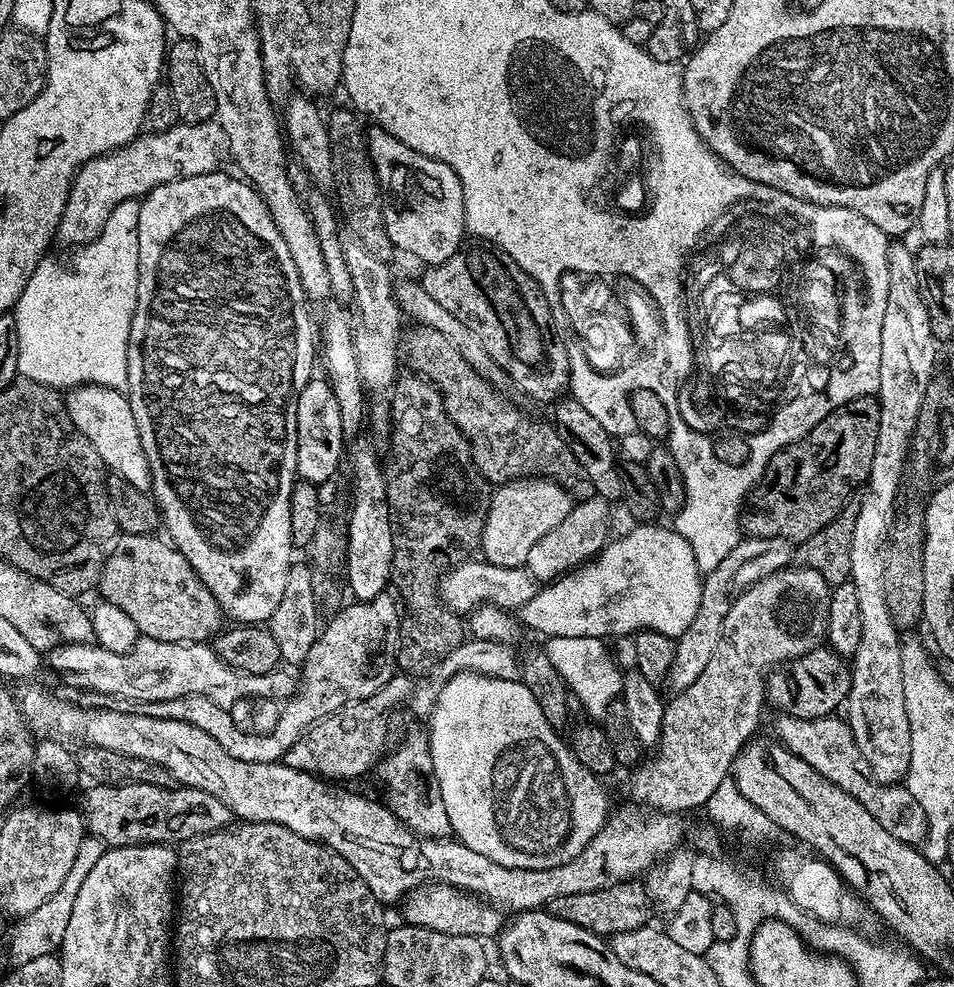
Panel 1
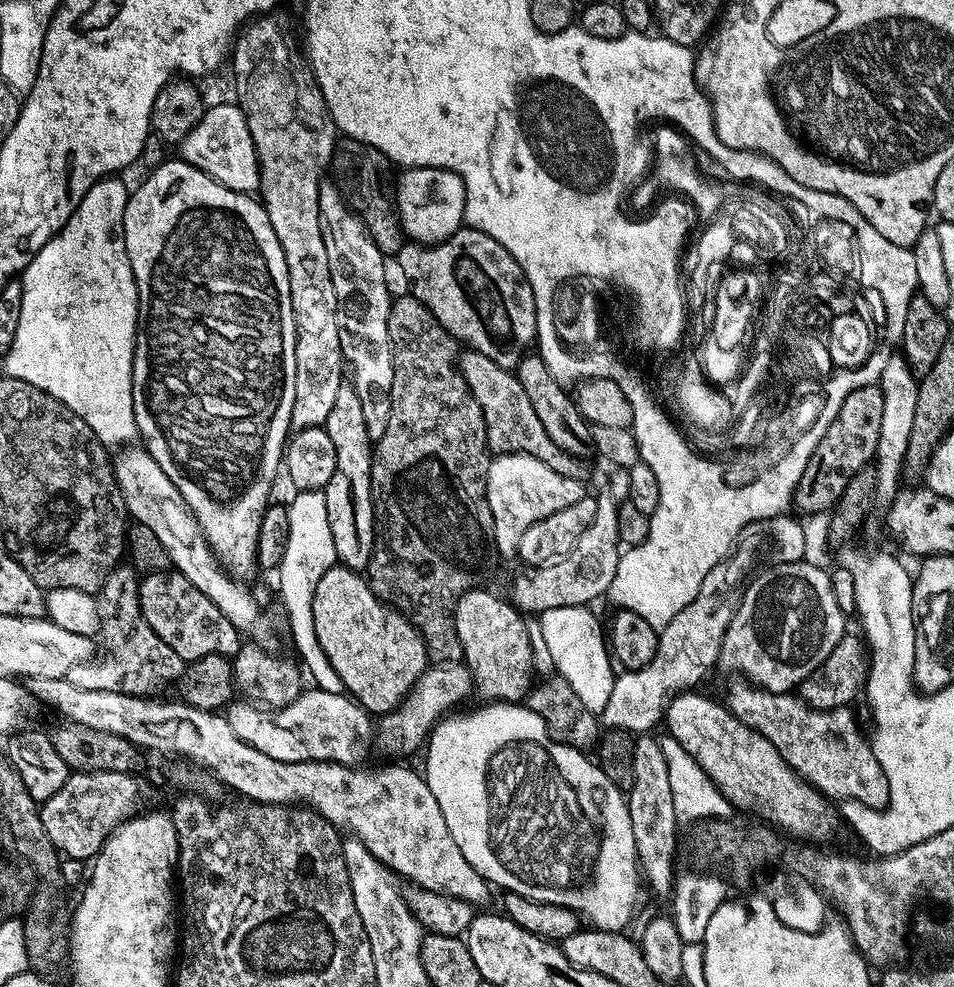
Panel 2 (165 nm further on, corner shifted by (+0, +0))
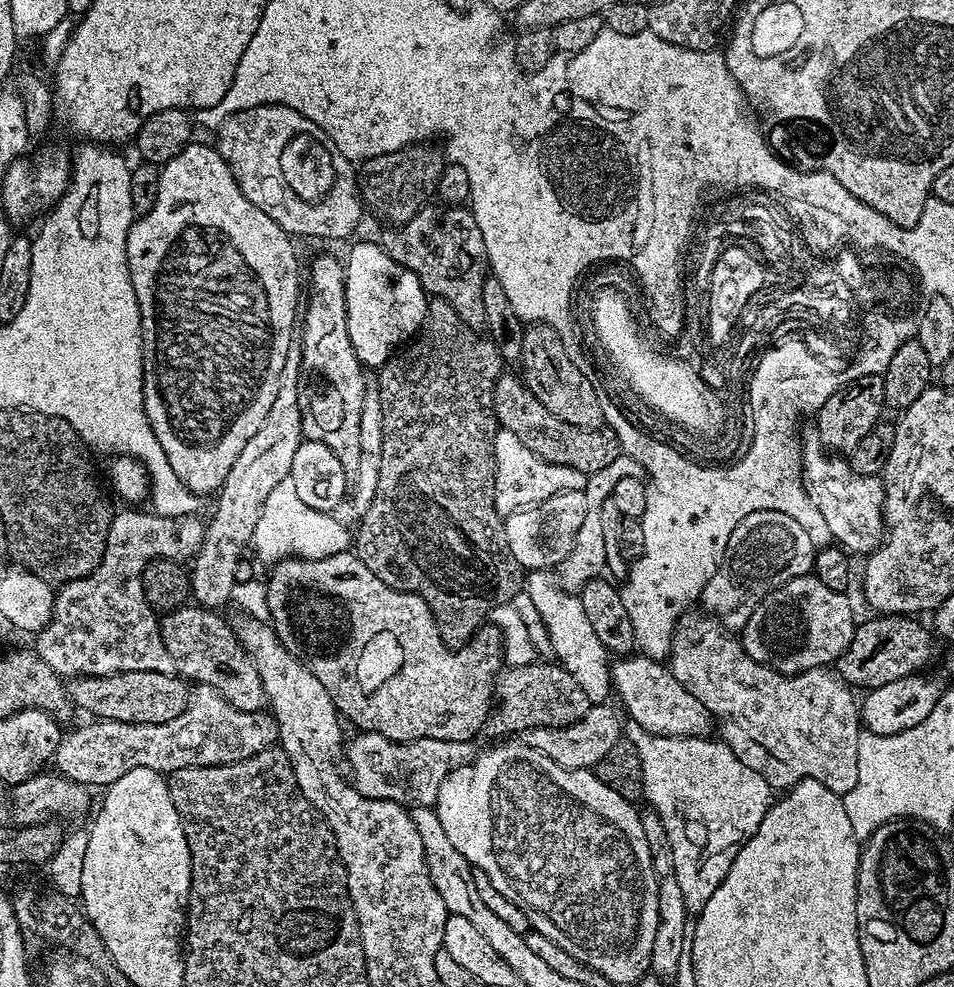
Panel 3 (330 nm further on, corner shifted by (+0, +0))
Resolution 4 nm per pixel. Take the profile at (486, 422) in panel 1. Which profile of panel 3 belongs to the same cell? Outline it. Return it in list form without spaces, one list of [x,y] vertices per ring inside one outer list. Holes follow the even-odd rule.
[[[501,374],[496,380],[492,397],[497,425],[503,431],[516,435],[522,441],[522,446],[534,450],[534,454],[546,462],[570,466],[570,470],[582,470],[591,474],[610,466],[614,458],[622,455],[618,438],[611,428],[579,428],[570,426],[570,422],[562,422],[558,414],[550,414],[550,410],[546,410],[546,406],[542,406],[542,402],[530,394],[519,375]]]

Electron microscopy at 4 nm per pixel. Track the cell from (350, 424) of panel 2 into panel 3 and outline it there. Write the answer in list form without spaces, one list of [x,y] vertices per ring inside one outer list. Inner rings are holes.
[[[316,256],[312,260],[312,285],[306,288],[306,304],[308,300],[308,309],[302,312],[302,328],[304,324],[304,337],[298,340],[300,346],[300,407],[303,409],[304,418],[304,434],[307,439],[322,442],[334,454],[334,458],[338,458],[338,462],[342,462],[342,470],[349,474],[355,474],[358,470],[358,422],[362,422],[362,402],[366,391],[366,383],[364,384],[365,369],[362,367],[360,357],[356,355],[354,346],[350,342],[350,330],[346,322],[346,286],[344,285],[344,266],[345,261],[340,260],[336,256]]]

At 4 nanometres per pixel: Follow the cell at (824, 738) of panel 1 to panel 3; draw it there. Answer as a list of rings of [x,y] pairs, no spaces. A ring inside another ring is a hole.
[[[703,610],[685,612],[672,631],[670,667],[674,678],[678,678],[678,682],[682,682],[682,686],[686,686],[686,690],[690,690],[690,694],[694,694],[694,698],[698,698],[698,702],[702,702],[702,706],[706,706],[706,710],[714,717],[715,723],[718,725],[719,739],[723,740],[726,746],[730,746],[730,750],[734,750],[736,757],[742,762],[746,762],[746,766],[750,766],[750,770],[758,770],[758,774],[762,774],[762,778],[766,778],[766,782],[773,790],[787,790],[793,784],[797,784],[799,780],[822,782],[822,786],[826,786],[826,790],[841,794],[854,790],[854,786],[858,782],[858,742],[862,731],[862,712],[858,707],[858,700],[852,697],[853,689],[840,677],[838,671],[828,666],[811,668],[795,674],[776,672],[767,664],[754,662],[754,658],[750,658],[750,654],[746,654],[743,643],[737,637],[735,640],[732,636],[735,635],[729,634],[715,616],[709,616]]]

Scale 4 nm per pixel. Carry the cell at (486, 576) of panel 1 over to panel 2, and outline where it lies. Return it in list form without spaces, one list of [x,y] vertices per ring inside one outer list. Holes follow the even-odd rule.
[[[606,490],[601,491],[596,496],[594,522],[590,522],[586,534],[578,538],[574,550],[570,550],[566,558],[556,560],[553,564],[537,568],[525,567],[524,572],[518,573],[512,584],[511,603],[515,604],[521,613],[539,614],[554,610],[554,606],[588,606],[593,603],[591,600],[603,597],[610,582],[614,582],[614,570],[618,570],[620,561],[618,545],[621,541],[616,521],[617,507],[612,495]]]

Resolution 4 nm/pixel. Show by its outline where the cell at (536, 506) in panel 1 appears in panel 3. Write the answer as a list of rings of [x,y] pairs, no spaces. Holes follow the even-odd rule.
[[[503,430],[497,431],[496,434],[494,458],[494,502],[503,517],[523,508],[530,508],[533,504],[546,502],[546,498],[554,498],[554,494],[583,492],[589,477],[589,473],[582,470],[570,470],[570,466],[558,466],[538,458],[534,450],[522,446],[522,441],[516,435]]]

